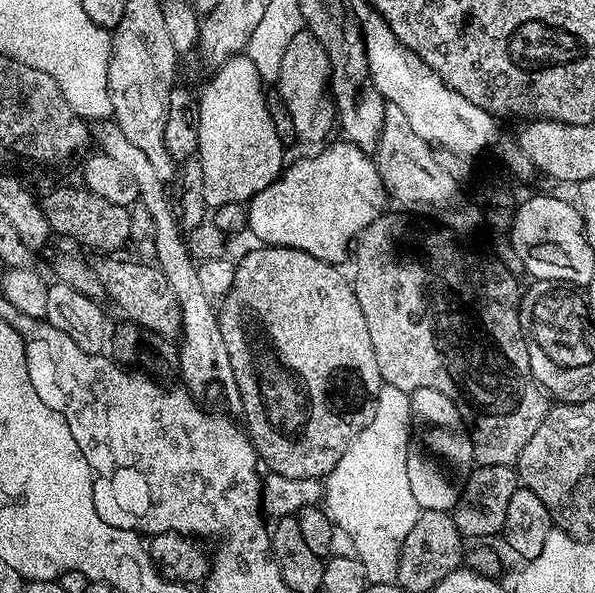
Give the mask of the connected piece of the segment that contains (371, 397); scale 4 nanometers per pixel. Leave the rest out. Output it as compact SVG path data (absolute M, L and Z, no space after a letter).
M261 245L256 249L260 250L252 250L244 259L236 262L234 284L218 306L222 340L226 340L226 352L230 352L230 368L234 368L234 380L240 393L239 409L244 410L243 425L248 437L252 439L257 459L265 467L268 465L267 469L271 473L293 480L324 480L338 464L338 460L342 460L346 448L350 448L358 432L362 432L362 428L366 428L366 424L374 420L374 412L378 408L378 392L382 381L378 372L377 357L374 356L374 344L370 344L370 328L366 324L366 316L362 316L362 308L358 305L353 283L349 279L347 282L336 271L339 269L333 263L323 262L306 252L285 246Z

